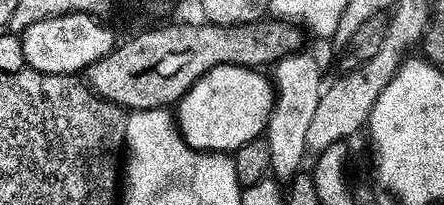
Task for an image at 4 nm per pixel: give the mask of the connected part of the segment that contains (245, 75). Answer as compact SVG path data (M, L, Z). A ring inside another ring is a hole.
M223 65L209 71L177 105L177 128L198 153L234 155L243 145L262 138L274 110L276 88L254 68Z

